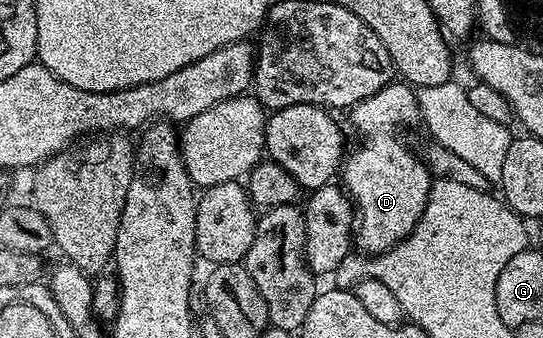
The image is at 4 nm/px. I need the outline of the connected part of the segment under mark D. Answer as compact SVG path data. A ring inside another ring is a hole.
M395 79L380 91L376 91L376 95L356 103L349 110L348 116L351 123L363 133L362 142L345 154L340 170L341 184L349 193L356 210L356 245L363 254L385 253L413 231L420 215L424 215L424 207L430 194L432 174L425 160L419 154L417 157L398 138L398 129L404 128L405 125L419 124L418 95L409 84Z

